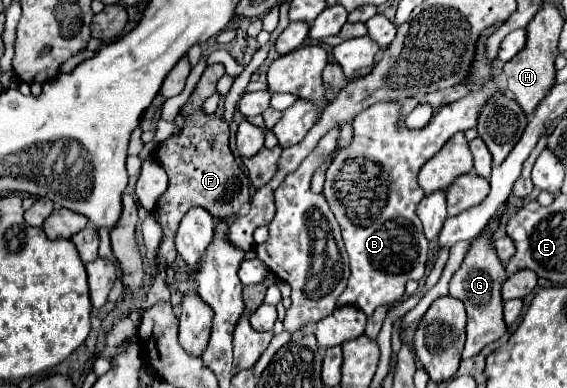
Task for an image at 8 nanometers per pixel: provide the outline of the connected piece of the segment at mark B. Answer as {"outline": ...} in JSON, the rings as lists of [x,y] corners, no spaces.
{"outline":[[[487,81],[479,89],[471,91],[463,99],[445,105],[441,111],[437,111],[431,121],[423,129],[407,129],[407,127],[397,127],[399,123],[399,113],[401,113],[401,103],[399,101],[385,101],[385,103],[375,103],[373,107],[361,111],[353,119],[353,139],[351,145],[341,149],[333,163],[327,169],[327,181],[325,181],[325,199],[341,227],[343,233],[343,243],[349,253],[349,267],[351,267],[351,277],[345,287],[345,291],[337,297],[337,307],[339,305],[355,305],[365,311],[365,315],[373,315],[375,307],[385,305],[385,303],[397,303],[403,293],[405,293],[405,283],[409,279],[419,281],[425,275],[425,263],[427,263],[427,253],[429,253],[429,241],[425,239],[421,231],[421,221],[415,213],[419,201],[425,197],[423,189],[417,183],[419,169],[445,145],[449,137],[453,137],[457,131],[467,131],[477,125],[481,107],[485,103],[493,103],[495,95],[501,91],[501,85],[497,81]]]}

